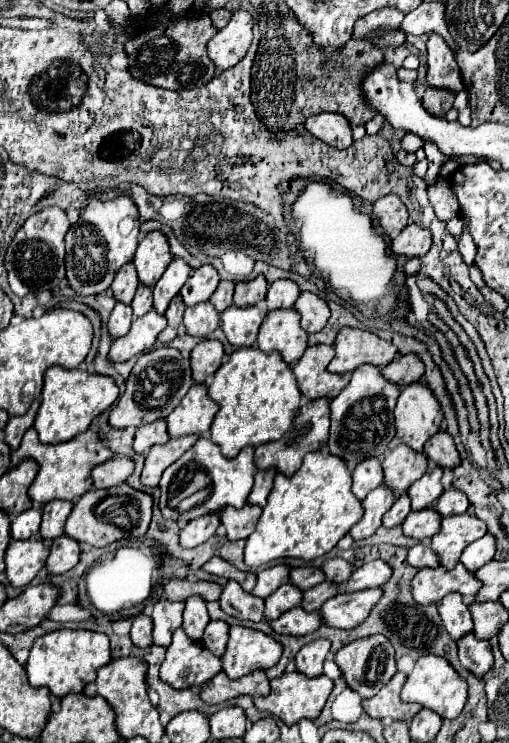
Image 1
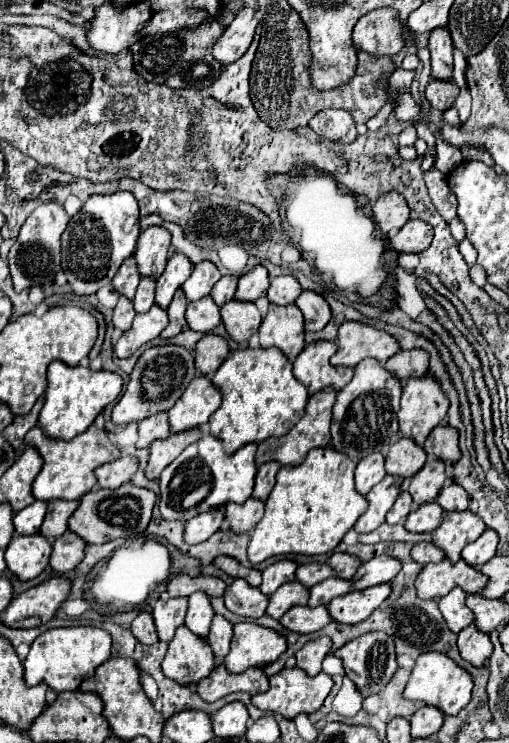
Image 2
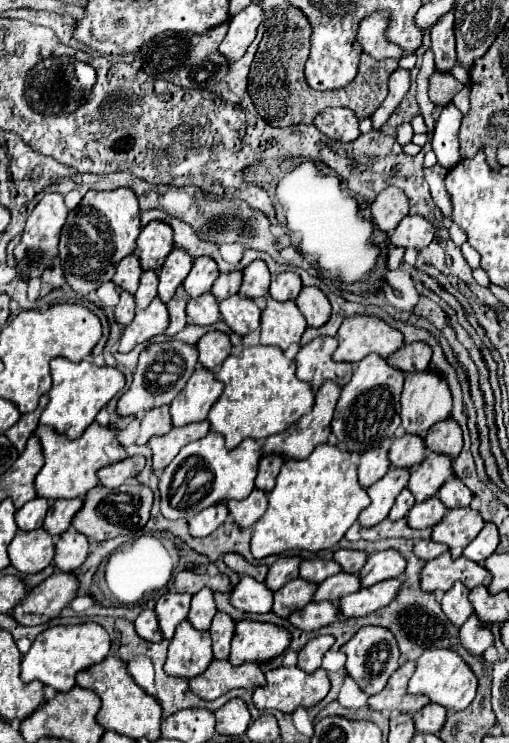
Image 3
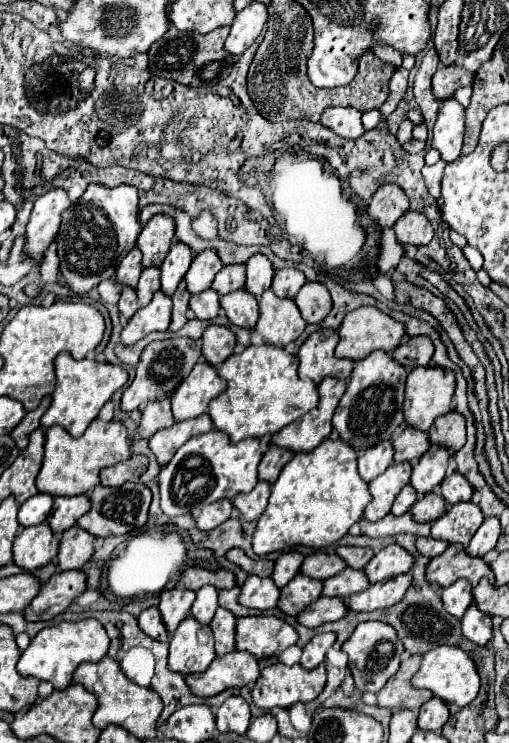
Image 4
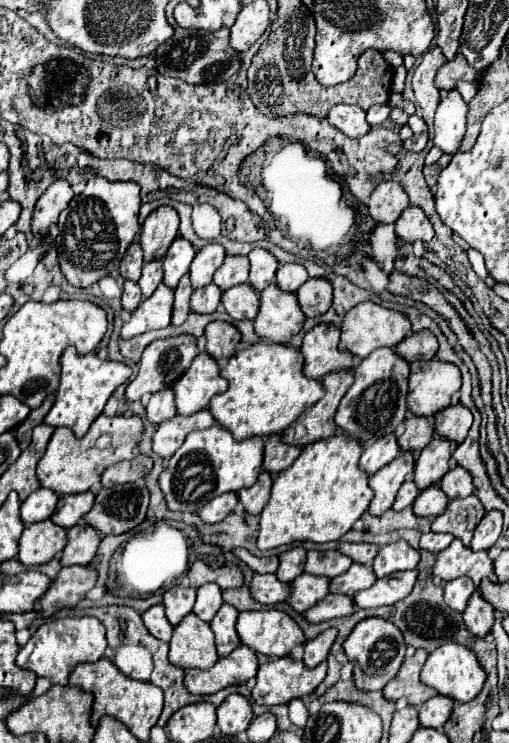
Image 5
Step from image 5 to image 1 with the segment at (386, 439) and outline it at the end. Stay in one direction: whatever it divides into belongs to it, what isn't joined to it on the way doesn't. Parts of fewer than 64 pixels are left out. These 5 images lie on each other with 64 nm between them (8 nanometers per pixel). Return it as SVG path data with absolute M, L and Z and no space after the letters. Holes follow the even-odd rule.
M368 458L364 462L360 462L354 472L352 472L352 478L354 478L354 484L352 484L352 492L364 500L366 494L370 490L374 490L376 486L382 484L384 480L384 472L382 472L382 464L378 458Z

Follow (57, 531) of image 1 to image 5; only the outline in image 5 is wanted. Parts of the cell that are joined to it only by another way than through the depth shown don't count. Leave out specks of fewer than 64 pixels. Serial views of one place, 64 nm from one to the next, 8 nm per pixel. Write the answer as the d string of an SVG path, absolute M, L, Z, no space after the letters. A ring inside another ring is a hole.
M80 492L80 494L68 494L68 496L60 496L58 508L52 514L52 522L60 524L62 528L72 528L78 520L82 520L94 504L94 494L88 492Z

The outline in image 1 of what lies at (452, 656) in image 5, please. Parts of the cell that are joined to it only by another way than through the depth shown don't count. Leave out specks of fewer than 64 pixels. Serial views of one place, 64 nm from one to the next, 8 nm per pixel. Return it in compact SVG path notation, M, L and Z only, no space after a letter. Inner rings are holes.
M426 654L426 656L418 658L414 670L410 672L410 676L402 688L402 700L404 702L418 702L420 706L438 712L442 718L456 718L468 700L468 684L450 666L450 662L446 658Z

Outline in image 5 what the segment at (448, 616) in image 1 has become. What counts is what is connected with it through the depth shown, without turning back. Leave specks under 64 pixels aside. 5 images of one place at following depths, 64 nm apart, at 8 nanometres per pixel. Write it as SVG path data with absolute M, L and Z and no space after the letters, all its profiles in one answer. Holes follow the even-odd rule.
M460 576L458 580L450 580L444 584L444 600L450 608L456 608L456 610L464 610L466 608L466 602L468 602L468 596L476 590L474 582L468 578L468 576Z

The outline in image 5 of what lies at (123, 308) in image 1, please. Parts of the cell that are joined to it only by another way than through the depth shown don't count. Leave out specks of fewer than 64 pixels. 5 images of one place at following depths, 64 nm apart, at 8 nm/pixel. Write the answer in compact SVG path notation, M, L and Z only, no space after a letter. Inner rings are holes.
M126 280L124 282L124 294L122 294L122 306L124 310L134 310L142 300L142 292L140 292L140 286L138 282L132 282L132 280Z

